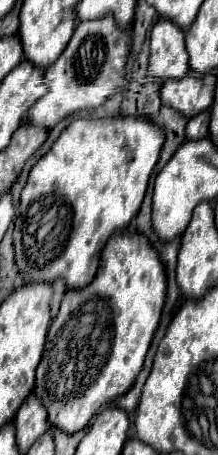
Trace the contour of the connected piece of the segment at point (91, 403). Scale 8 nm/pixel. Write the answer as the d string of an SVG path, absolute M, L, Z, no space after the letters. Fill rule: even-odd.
M116 233L114 237L110 237L106 247L102 249L102 261L94 281L86 289L66 291L60 311L52 321L46 337L44 355L36 371L34 391L40 403L46 407L52 427L62 429L64 433L76 433L84 429L102 405L124 395L134 385L138 373L142 371L154 331L158 327L164 297L164 267L148 239L138 233Z

